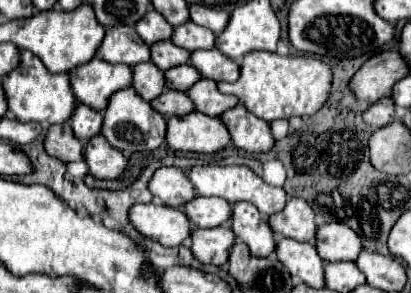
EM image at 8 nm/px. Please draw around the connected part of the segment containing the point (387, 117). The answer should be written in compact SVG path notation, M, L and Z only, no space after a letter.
M383 98L377 104L369 106L363 114L363 120L371 128L383 128L385 124L391 124L395 120L395 102L391 98Z

